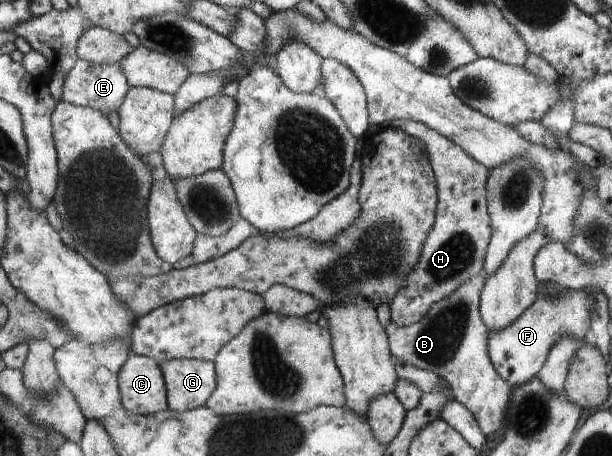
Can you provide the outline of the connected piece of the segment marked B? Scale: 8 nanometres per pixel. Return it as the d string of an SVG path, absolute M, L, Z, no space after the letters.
M484 273L471 276L445 299L431 305L417 323L398 326L390 321L384 332L393 359L438 375L448 386L453 399L473 416L479 431L489 437L503 427L512 391L495 373L486 352L488 329L478 314L480 291L485 280Z

